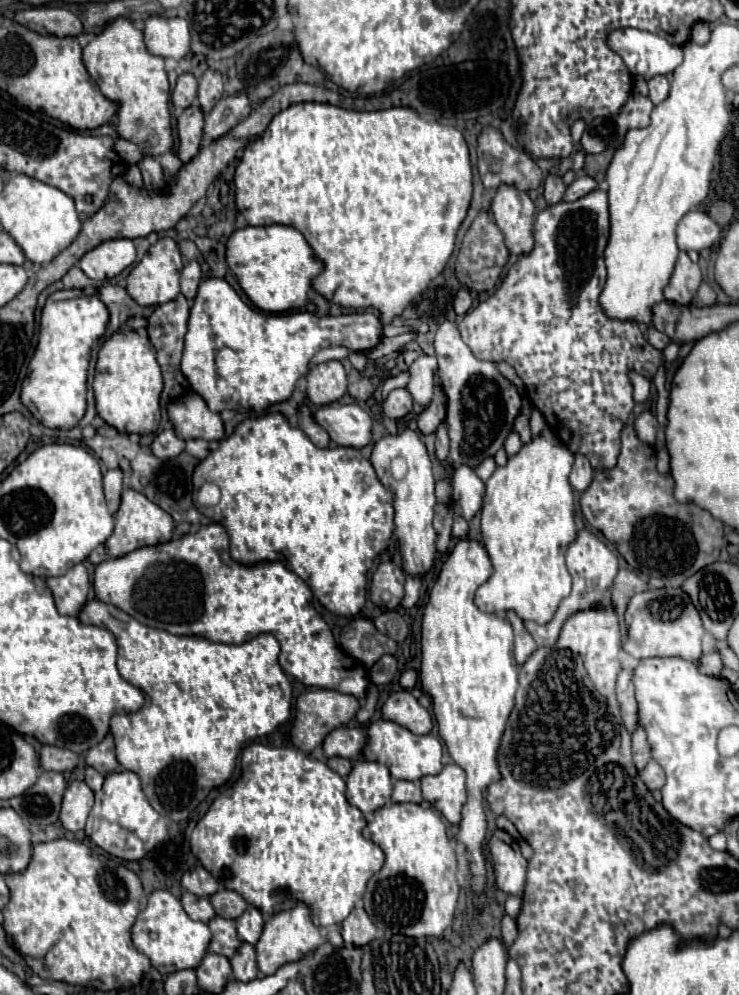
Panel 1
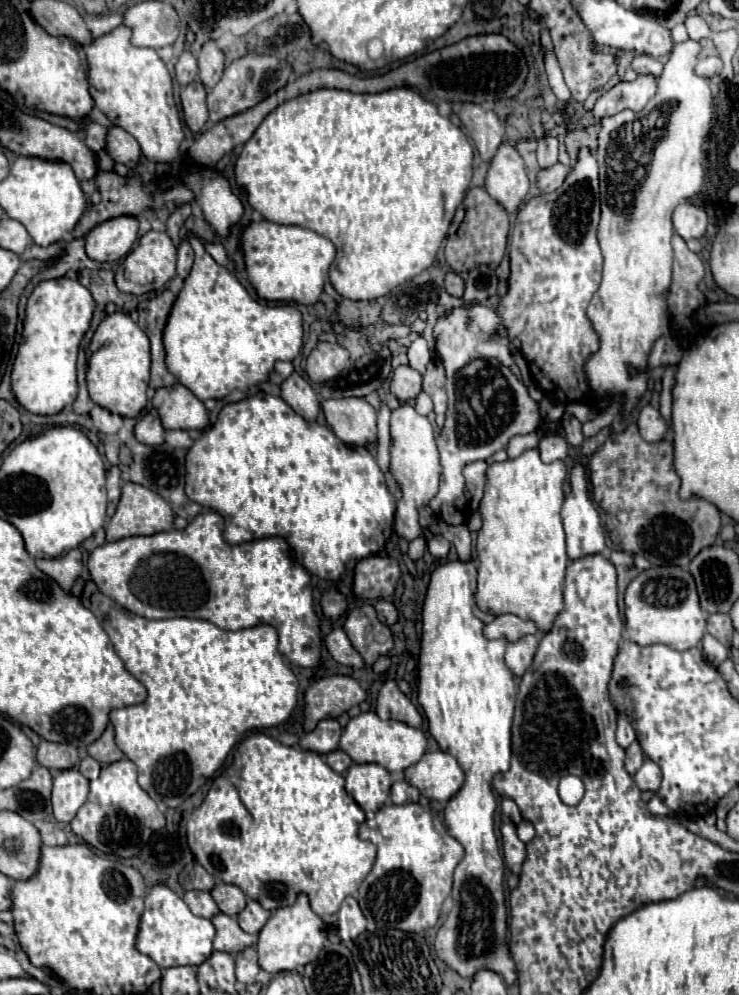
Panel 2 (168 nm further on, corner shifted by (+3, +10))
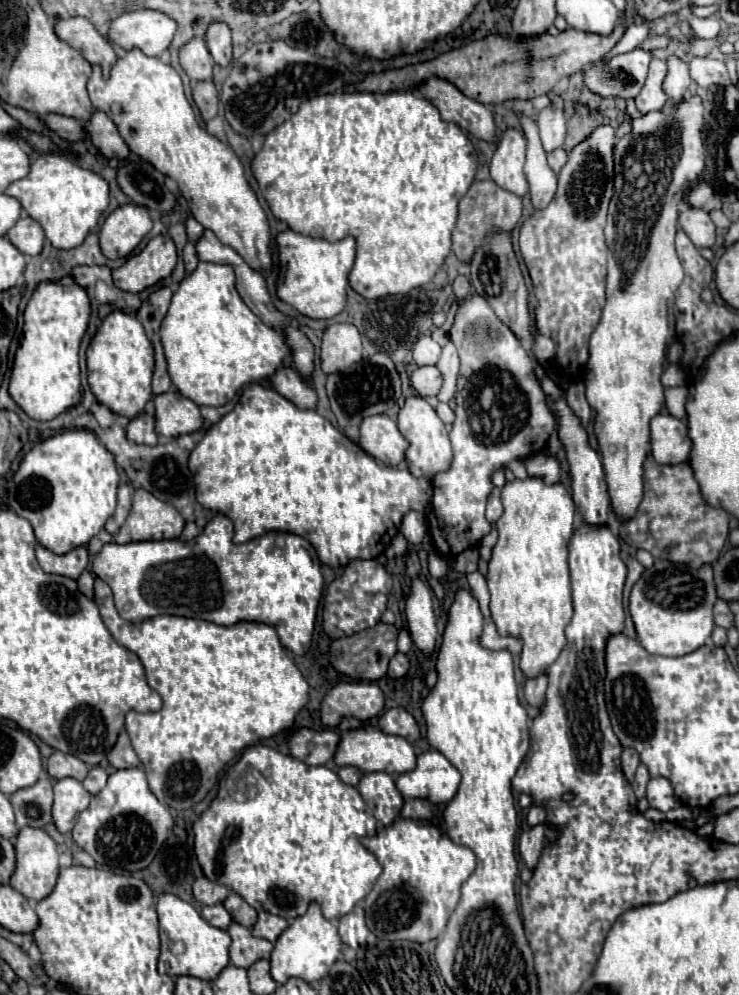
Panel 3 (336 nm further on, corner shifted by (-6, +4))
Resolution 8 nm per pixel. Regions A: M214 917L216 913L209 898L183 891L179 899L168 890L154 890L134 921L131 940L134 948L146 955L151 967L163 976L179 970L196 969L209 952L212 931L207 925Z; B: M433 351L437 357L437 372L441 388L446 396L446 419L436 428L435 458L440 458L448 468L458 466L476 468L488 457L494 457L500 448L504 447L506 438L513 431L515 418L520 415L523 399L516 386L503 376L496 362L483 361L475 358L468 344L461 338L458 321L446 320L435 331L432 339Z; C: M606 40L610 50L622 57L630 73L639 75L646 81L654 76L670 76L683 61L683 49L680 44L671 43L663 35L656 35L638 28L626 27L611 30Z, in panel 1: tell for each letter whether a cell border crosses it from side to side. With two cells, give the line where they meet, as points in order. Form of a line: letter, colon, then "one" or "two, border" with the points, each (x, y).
A: two, border (181, 899), (181, 906), (191, 917), (207, 924)
B: two, border (446, 419), (448, 425), (448, 453), (443, 462)
C: one

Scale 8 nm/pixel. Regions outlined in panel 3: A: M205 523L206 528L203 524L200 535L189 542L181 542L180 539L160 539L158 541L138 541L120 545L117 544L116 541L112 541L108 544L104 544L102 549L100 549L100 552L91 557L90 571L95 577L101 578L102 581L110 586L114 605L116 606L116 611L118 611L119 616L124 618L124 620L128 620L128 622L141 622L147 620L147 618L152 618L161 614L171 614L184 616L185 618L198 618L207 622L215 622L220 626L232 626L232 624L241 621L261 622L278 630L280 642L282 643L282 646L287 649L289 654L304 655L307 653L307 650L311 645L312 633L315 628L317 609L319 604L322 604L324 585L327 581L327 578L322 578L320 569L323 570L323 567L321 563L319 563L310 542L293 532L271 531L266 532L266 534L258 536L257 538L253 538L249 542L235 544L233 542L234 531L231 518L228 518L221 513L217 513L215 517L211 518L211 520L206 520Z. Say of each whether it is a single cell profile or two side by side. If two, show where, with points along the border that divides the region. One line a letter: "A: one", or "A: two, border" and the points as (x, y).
A: one

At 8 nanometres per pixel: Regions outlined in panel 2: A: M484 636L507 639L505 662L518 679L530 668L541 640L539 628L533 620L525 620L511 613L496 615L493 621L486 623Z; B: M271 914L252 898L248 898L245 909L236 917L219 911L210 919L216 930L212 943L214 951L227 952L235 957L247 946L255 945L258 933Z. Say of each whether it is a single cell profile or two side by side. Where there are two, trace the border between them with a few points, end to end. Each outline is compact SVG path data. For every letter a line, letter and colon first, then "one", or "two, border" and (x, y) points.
A: two, border (539, 634), (526, 633), (514, 641), (508, 642)
B: two, border (236, 916), (236, 922), (245, 931), (257, 935)

